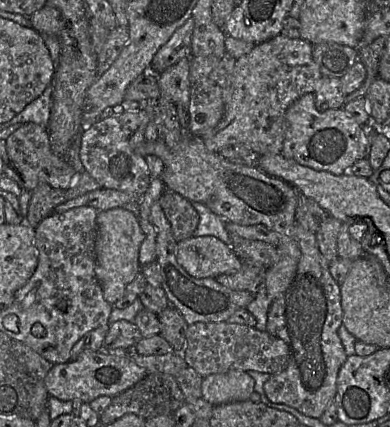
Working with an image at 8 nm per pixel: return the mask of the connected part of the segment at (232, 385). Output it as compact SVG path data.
M230 370L203 378L202 395L213 406L251 399L255 381L248 372Z

